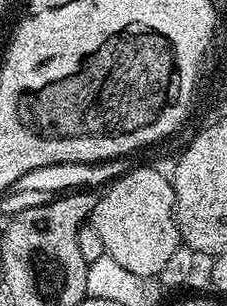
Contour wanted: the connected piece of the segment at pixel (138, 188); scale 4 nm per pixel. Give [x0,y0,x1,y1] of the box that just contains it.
[91,168,179,277]

